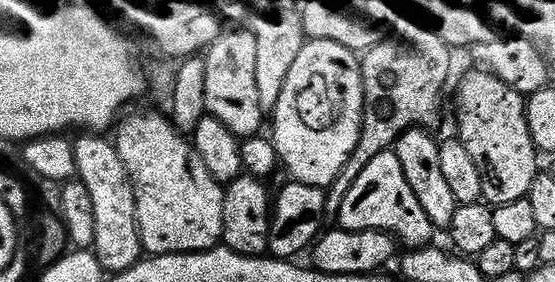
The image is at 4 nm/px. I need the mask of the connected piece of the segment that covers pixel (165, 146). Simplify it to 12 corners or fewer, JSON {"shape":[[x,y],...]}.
{"shape":[[159,112],[118,117],[143,252],[223,238],[223,189]]}

